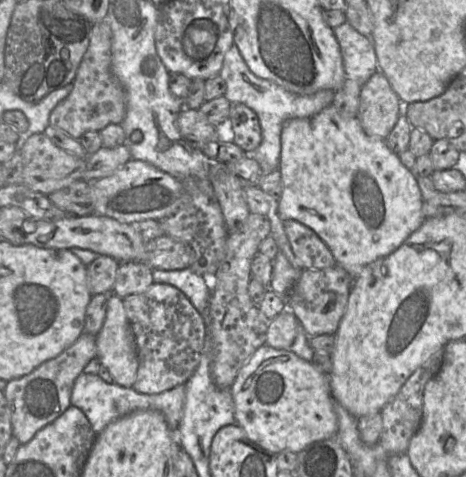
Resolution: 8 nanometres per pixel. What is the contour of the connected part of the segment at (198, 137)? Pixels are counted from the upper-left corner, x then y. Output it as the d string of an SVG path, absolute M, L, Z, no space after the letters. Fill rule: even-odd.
M184 108L177 118L177 127L182 137L191 142L219 140L217 126L211 124L198 109Z

